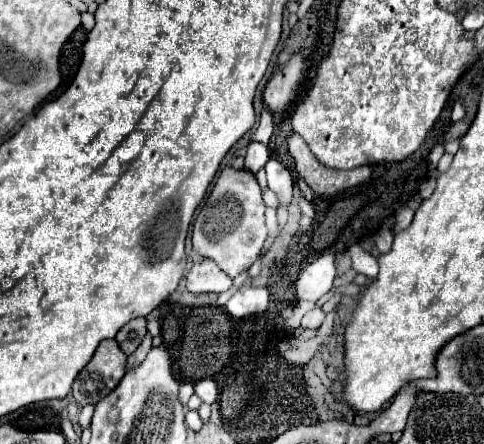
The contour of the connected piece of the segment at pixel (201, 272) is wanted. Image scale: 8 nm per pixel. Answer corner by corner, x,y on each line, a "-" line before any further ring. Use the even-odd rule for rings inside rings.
201,259
197,261
191,271
187,273
187,291
201,295
201,293
225,293
233,285
233,279
229,279
213,261

